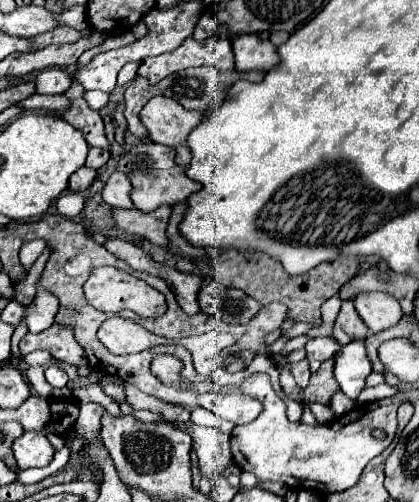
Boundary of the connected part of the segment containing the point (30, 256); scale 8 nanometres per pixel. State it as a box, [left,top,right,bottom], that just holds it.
[17,239,46,283]

